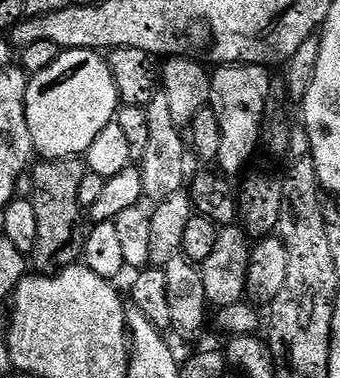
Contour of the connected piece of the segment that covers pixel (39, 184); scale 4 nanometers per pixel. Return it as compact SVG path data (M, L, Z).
M75 157L73 159L42 159L35 162L32 167L32 185L34 186L32 202L36 209L36 249L32 256L32 267L37 274L40 275L57 275L59 271L64 270L66 267L75 266L82 259L82 246L86 244L86 235L84 234L84 227L82 231L82 215L84 219L84 203L82 207L82 199L78 194L82 191L82 182L88 179L88 168L86 160L82 157Z

